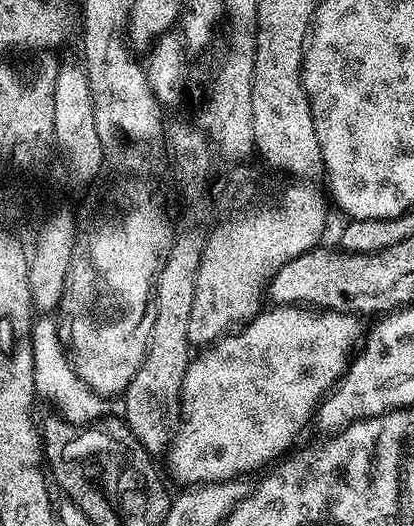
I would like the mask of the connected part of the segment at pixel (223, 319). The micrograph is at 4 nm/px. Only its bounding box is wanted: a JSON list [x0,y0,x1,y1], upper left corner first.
[189,183,328,347]

